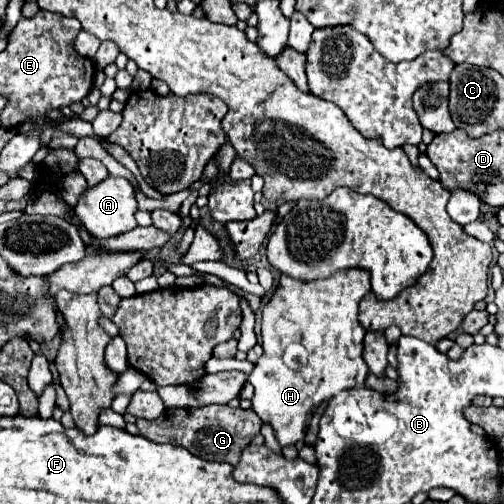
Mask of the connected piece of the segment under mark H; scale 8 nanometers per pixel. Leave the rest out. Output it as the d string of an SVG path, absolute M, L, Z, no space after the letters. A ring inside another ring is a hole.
M345 269L335 273L335 277L311 283L281 275L277 291L263 309L263 355L249 375L249 383L255 387L253 411L263 423L273 427L281 447L303 441L309 415L325 399L341 389L365 385L369 367L363 361L363 337L367 331L357 319L357 309L369 291L369 271L365 269ZM291 343L301 343L309 353L307 365L301 369L289 369L283 363L283 353Z

